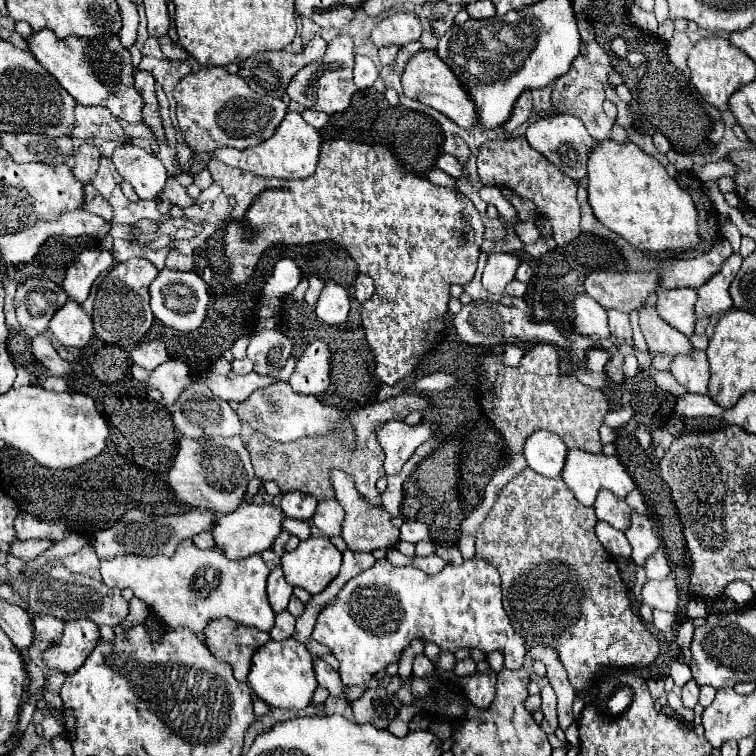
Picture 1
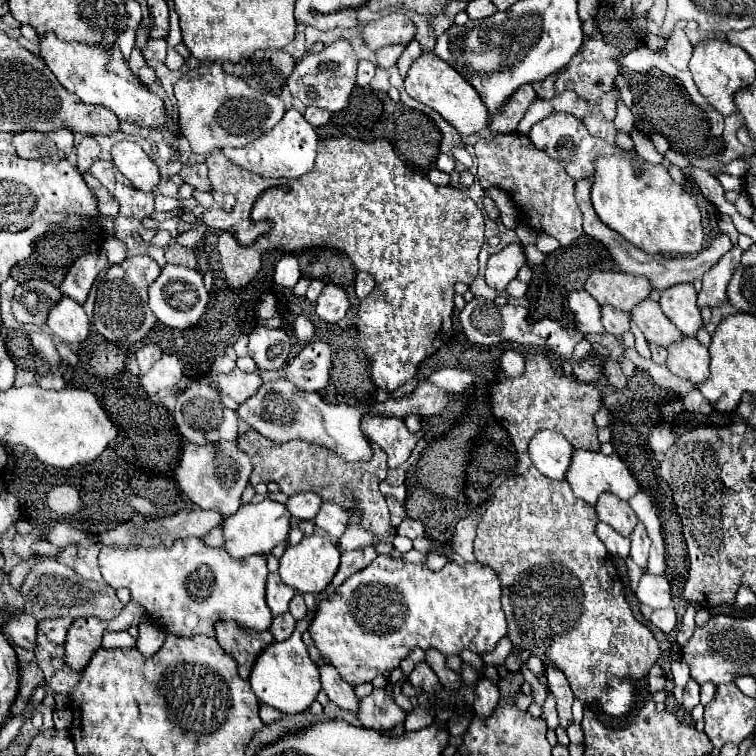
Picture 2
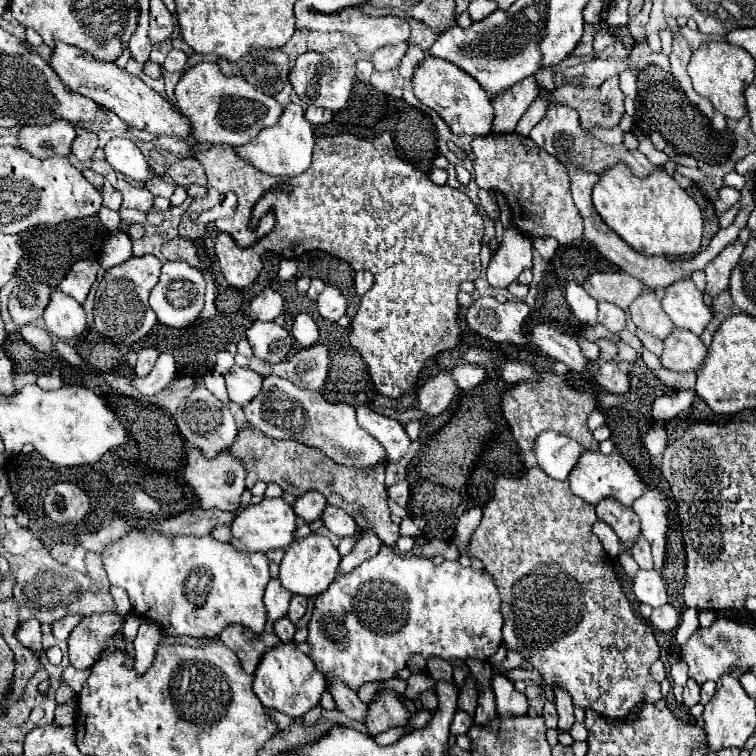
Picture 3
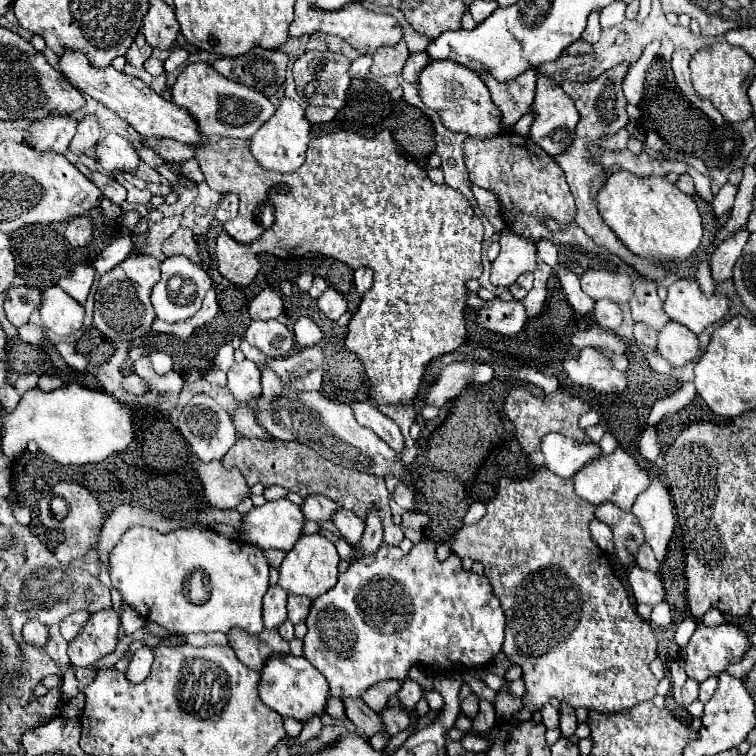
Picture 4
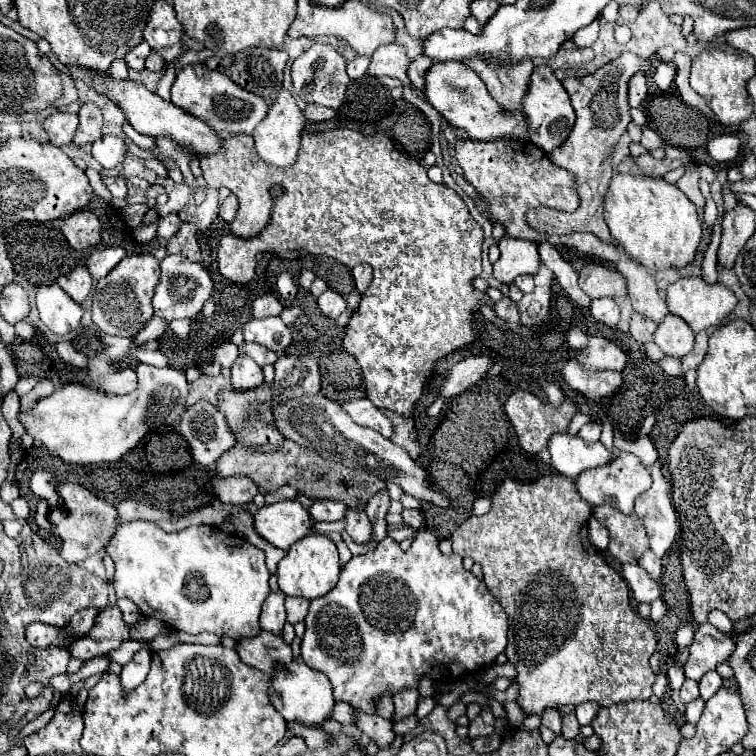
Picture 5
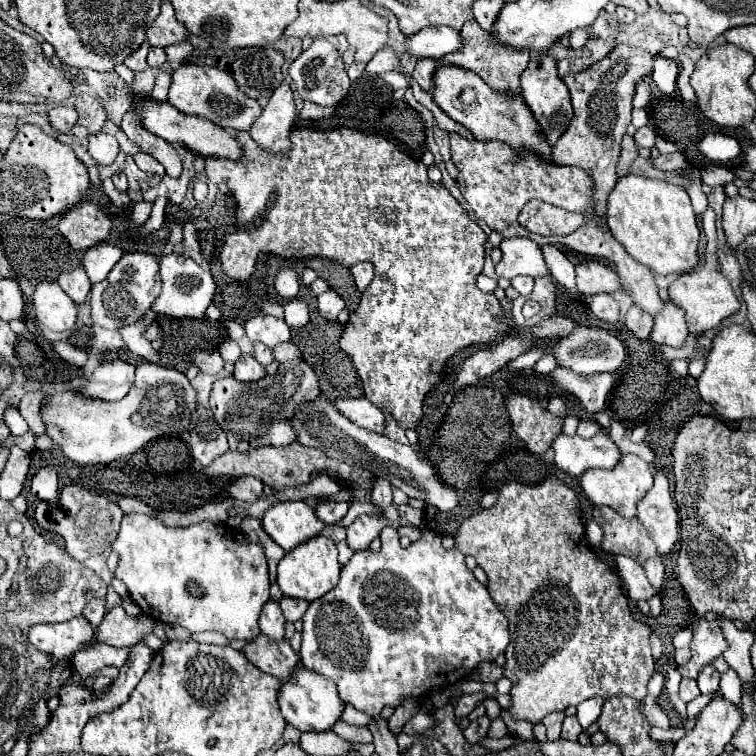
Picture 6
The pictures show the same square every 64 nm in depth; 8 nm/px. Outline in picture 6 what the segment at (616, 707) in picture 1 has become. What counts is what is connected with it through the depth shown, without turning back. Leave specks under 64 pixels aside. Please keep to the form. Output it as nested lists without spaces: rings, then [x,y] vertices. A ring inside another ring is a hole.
[[[548,476],[544,482],[540,484],[522,484],[522,482],[508,482],[498,490],[498,502],[490,508],[490,510],[482,510],[476,516],[470,516],[462,522],[462,526],[458,528],[458,532],[454,534],[454,548],[460,550],[464,556],[474,556],[478,566],[486,572],[488,576],[488,592],[492,596],[492,600],[498,604],[498,608],[506,614],[508,622],[510,622],[510,644],[506,648],[506,664],[504,664],[504,676],[512,682],[512,706],[510,706],[510,714],[514,720],[530,720],[534,724],[538,724],[546,714],[556,712],[556,710],[564,710],[566,706],[578,706],[582,700],[586,698],[594,698],[600,696],[604,700],[612,698],[612,696],[630,696],[636,700],[642,700],[648,696],[648,680],[654,674],[654,660],[650,654],[650,626],[636,620],[630,612],[628,606],[628,598],[624,594],[622,582],[618,578],[618,574],[606,566],[592,550],[584,532],[584,524],[580,520],[582,514],[582,506],[574,494],[574,490],[570,486],[566,486],[560,478],[556,476]]]

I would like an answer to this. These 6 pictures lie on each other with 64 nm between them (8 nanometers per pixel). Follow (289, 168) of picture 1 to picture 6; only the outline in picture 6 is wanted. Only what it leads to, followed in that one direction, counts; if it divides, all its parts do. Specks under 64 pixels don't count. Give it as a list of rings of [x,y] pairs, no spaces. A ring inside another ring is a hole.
[[[280,84],[268,106],[262,110],[262,116],[252,124],[248,130],[254,142],[270,154],[288,154],[292,144],[290,144],[290,134],[296,128],[296,104],[292,98],[292,90],[288,84]]]

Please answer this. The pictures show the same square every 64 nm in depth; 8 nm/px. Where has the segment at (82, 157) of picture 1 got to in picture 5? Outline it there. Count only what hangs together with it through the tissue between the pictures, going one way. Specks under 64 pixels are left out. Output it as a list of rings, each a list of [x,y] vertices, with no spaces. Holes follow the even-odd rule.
[[[86,104],[80,108],[78,116],[80,116],[80,124],[78,124],[78,130],[76,130],[72,144],[82,148],[82,146],[88,146],[102,136],[102,132],[100,132],[102,130],[102,112],[94,104]]]

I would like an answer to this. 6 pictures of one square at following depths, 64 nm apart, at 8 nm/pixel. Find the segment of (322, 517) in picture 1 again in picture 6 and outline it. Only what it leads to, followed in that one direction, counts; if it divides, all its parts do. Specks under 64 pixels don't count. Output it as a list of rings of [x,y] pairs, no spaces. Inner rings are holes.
[[[362,514],[358,516],[348,528],[346,528],[346,534],[348,534],[348,546],[352,550],[366,550],[368,544],[380,534],[380,530],[386,526],[386,518],[376,518],[376,516],[368,516],[368,514]]]

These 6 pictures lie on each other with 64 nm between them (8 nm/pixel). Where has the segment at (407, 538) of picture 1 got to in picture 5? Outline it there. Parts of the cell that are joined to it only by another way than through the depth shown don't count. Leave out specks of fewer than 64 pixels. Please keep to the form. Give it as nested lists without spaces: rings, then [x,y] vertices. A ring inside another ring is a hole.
[[[404,510],[402,518],[404,518],[404,524],[414,530],[420,530],[424,526],[424,514],[420,510]]]

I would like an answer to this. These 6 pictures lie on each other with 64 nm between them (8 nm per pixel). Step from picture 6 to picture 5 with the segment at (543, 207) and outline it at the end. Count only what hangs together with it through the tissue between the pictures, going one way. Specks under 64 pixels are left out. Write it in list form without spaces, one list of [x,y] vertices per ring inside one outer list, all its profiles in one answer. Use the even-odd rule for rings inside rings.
[[[624,52],[620,58],[612,60],[610,64],[602,66],[600,72],[594,72],[584,78],[564,78],[564,88],[572,98],[572,106],[576,110],[576,124],[562,148],[556,148],[550,154],[550,160],[568,172],[574,174],[574,186],[580,196],[580,206],[572,214],[554,212],[548,208],[534,208],[528,212],[528,224],[536,228],[538,232],[546,234],[570,234],[570,232],[592,232],[596,238],[616,244],[610,230],[606,228],[604,214],[602,214],[602,200],[606,196],[608,182],[614,174],[612,170],[612,146],[622,136],[626,126],[630,124],[630,106],[628,106],[628,94],[626,84],[638,70],[648,70],[650,62],[632,54]]]

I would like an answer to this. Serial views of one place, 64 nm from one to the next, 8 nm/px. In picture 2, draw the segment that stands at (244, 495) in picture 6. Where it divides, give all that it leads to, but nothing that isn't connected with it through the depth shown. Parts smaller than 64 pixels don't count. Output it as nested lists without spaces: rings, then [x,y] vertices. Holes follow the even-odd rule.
[[[184,442],[180,462],[174,470],[174,484],[176,488],[202,510],[216,510],[224,516],[234,514],[242,504],[242,492],[248,486],[252,474],[250,458],[244,450],[238,448],[238,442],[216,442],[216,444],[192,444]]]

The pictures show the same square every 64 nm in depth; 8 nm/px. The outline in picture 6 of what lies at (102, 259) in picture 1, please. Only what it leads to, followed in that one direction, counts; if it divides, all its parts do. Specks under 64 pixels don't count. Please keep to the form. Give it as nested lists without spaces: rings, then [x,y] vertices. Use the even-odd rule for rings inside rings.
[[[76,268],[68,274],[60,274],[58,278],[58,284],[62,286],[62,290],[76,302],[76,304],[82,304],[90,292],[90,278],[86,276],[84,268]]]

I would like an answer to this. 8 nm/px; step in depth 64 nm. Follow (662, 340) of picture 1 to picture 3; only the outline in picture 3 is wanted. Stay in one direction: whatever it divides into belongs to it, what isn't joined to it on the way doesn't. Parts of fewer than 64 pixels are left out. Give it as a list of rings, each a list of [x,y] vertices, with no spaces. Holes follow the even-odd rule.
[[[650,288],[638,300],[634,300],[634,304],[630,306],[630,316],[636,328],[652,334],[658,340],[666,340],[674,330],[672,320],[666,316],[666,312],[660,306],[660,300]]]

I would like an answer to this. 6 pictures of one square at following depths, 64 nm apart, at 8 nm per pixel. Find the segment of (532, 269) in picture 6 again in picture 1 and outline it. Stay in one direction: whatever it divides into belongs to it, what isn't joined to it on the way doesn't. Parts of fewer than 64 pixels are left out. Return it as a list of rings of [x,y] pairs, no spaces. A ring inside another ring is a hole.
[[[490,254],[482,272],[482,286],[492,294],[504,294],[506,284],[514,278],[520,258],[514,254]]]

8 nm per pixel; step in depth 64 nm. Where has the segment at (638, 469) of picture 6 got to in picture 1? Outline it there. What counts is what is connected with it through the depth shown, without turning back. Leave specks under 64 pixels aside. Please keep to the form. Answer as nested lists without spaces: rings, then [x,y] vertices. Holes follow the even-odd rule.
[[[570,450],[568,452],[566,464],[564,464],[564,470],[562,470],[562,480],[582,506],[592,506],[598,490],[602,490],[602,488],[612,490],[620,498],[624,498],[632,488],[636,488],[632,478],[626,474],[624,466],[618,462],[616,456],[590,454],[590,452],[584,452],[584,450]]]

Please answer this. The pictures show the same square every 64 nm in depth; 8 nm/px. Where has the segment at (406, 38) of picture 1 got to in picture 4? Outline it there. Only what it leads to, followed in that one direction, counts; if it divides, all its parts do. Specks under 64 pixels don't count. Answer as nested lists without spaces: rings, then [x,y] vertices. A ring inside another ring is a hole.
[[[296,4],[296,18],[290,26],[290,36],[304,36],[304,34],[316,34],[316,32],[336,34],[348,40],[362,54],[374,54],[380,46],[394,46],[402,40],[402,26],[394,16],[370,12],[362,4],[348,4],[338,12],[322,12],[320,8]]]

